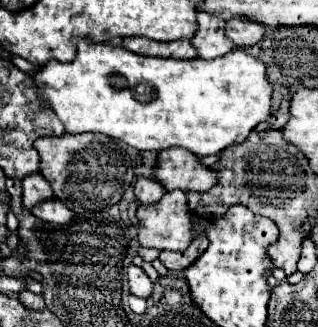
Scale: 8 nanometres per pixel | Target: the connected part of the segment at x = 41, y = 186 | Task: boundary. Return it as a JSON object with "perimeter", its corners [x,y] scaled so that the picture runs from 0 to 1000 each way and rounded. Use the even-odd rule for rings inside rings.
{"perimeter":[[[119,526],[94,532],[88,544],[69,550],[69,624],[82,642],[94,642],[107,624],[119,624],[145,606],[164,606],[164,599],[170,599],[164,575]]]}

